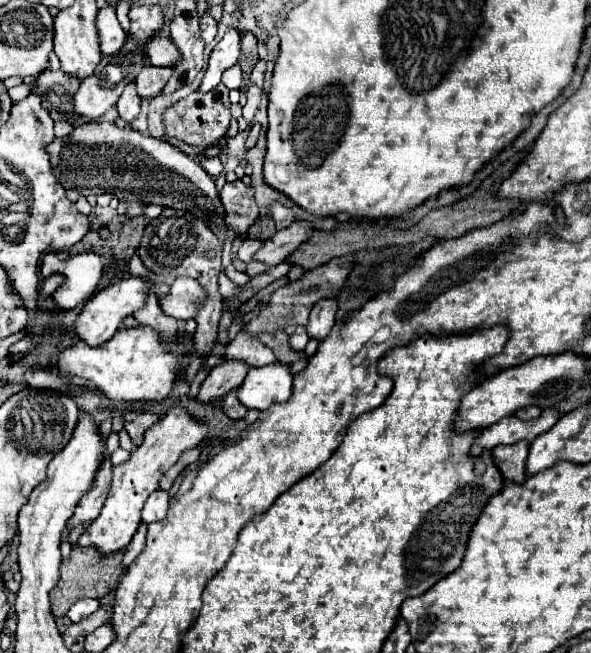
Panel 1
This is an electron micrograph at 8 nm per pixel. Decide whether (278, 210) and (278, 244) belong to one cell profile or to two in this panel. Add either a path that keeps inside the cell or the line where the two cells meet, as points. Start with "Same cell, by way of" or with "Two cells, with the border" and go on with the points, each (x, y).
Two cells, with the border (278, 230), (283, 230), (284, 228), (287, 228), (294, 221)

